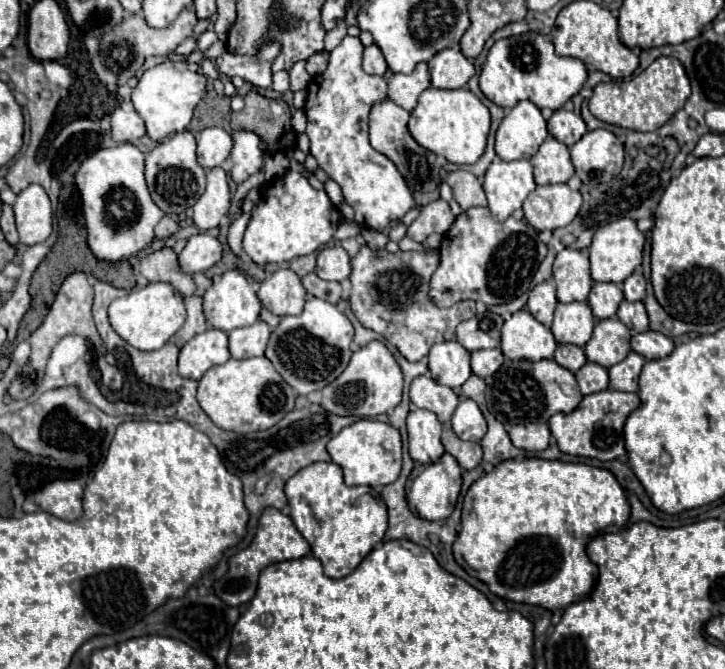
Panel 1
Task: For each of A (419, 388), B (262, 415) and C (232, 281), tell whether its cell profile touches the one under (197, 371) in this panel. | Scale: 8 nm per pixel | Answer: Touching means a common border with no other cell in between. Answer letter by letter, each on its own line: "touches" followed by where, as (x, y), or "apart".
A: apart
B: touches (213, 366)
C: touches (221, 330)

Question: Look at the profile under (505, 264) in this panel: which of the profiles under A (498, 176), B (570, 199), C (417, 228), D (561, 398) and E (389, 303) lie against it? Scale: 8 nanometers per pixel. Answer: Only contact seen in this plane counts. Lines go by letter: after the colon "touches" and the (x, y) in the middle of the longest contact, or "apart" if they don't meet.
A: touches (495, 218)
B: touches (529, 223)
C: touches (449, 227)
D: apart
E: touches (429, 289)

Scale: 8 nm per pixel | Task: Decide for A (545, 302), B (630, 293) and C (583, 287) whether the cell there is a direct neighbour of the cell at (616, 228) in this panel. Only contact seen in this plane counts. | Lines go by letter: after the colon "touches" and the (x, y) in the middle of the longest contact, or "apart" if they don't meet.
A: apart
B: touches (630, 274)
C: touches (590, 265)

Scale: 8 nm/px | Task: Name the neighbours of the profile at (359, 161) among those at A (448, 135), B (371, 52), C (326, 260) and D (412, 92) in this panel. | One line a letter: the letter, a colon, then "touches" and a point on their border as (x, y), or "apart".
A: apart
B: touches (363, 67)
C: apart
D: touches (386, 88)

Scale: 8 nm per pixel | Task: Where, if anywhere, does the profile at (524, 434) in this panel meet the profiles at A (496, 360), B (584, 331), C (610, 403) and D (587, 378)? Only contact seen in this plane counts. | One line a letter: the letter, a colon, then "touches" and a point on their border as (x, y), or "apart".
A: apart
B: apart
C: touches (549, 430)
D: apart

